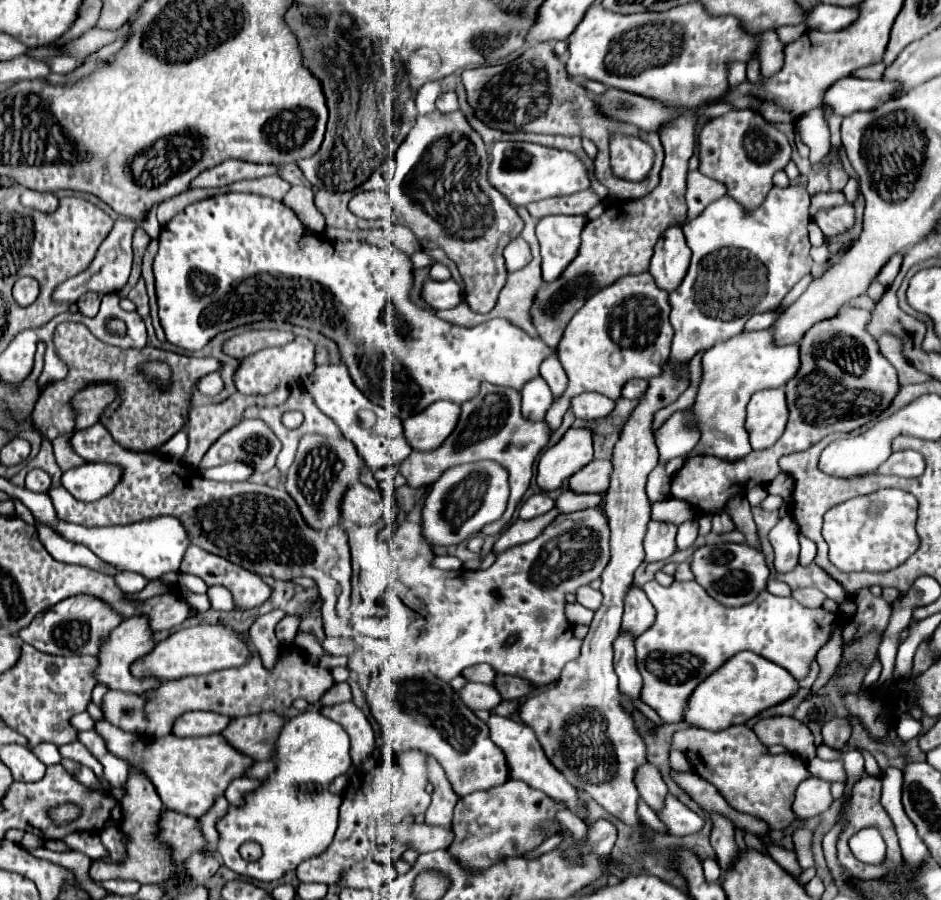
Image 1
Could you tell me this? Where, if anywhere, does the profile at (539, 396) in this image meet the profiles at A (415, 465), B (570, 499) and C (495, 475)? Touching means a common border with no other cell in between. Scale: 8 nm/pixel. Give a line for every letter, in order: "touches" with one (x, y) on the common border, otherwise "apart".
A: touches (523, 414)
B: apart
C: apart

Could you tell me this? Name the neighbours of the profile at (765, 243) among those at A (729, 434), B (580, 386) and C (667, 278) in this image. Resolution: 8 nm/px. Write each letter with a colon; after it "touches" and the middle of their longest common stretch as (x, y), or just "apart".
A: touches (723, 341)
B: touches (670, 324)
C: touches (690, 257)

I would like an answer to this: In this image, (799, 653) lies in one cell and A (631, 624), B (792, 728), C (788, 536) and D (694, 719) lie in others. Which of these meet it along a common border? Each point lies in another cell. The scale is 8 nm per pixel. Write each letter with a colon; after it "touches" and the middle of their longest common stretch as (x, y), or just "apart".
A: touches (654, 610)
B: apart
C: apart
D: touches (725, 662)

